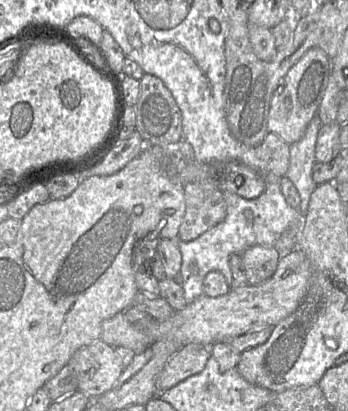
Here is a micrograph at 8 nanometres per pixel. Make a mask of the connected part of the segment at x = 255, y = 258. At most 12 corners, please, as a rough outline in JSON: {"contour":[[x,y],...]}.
{"contour":[[254,245],[242,254],[249,285],[273,276],[279,253]]}

